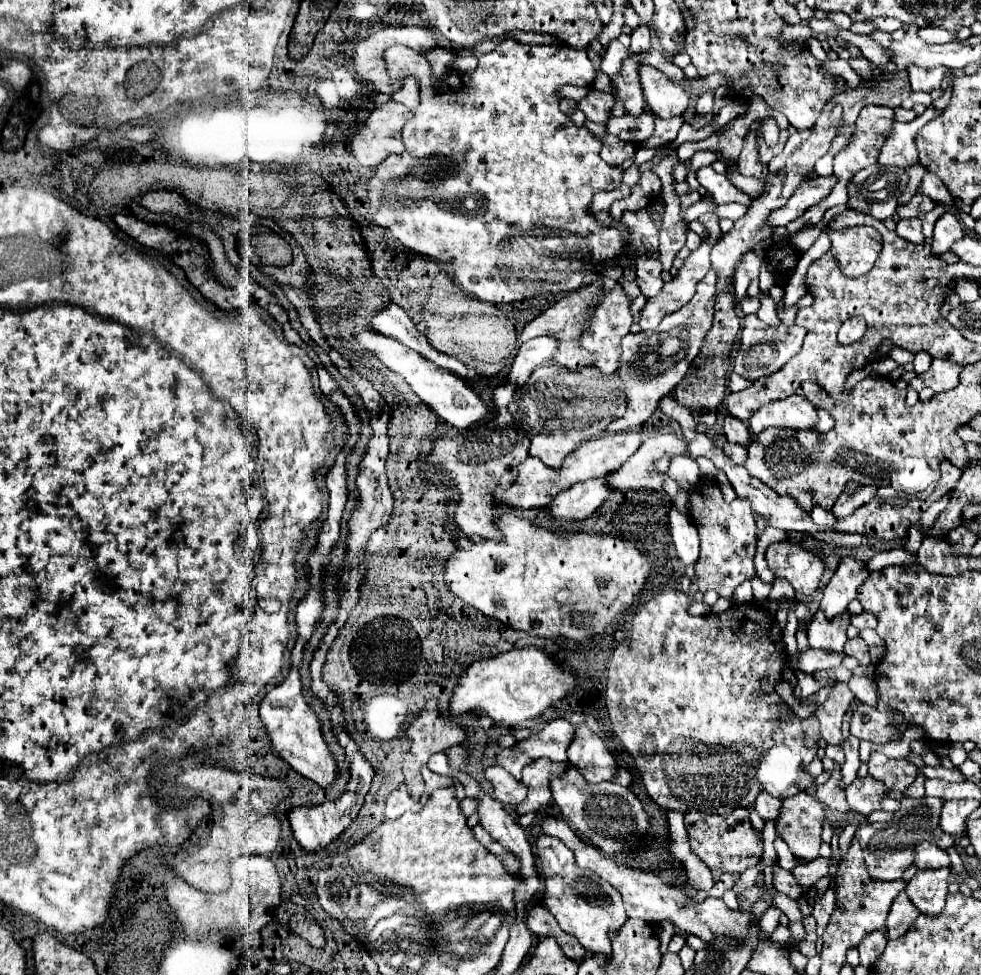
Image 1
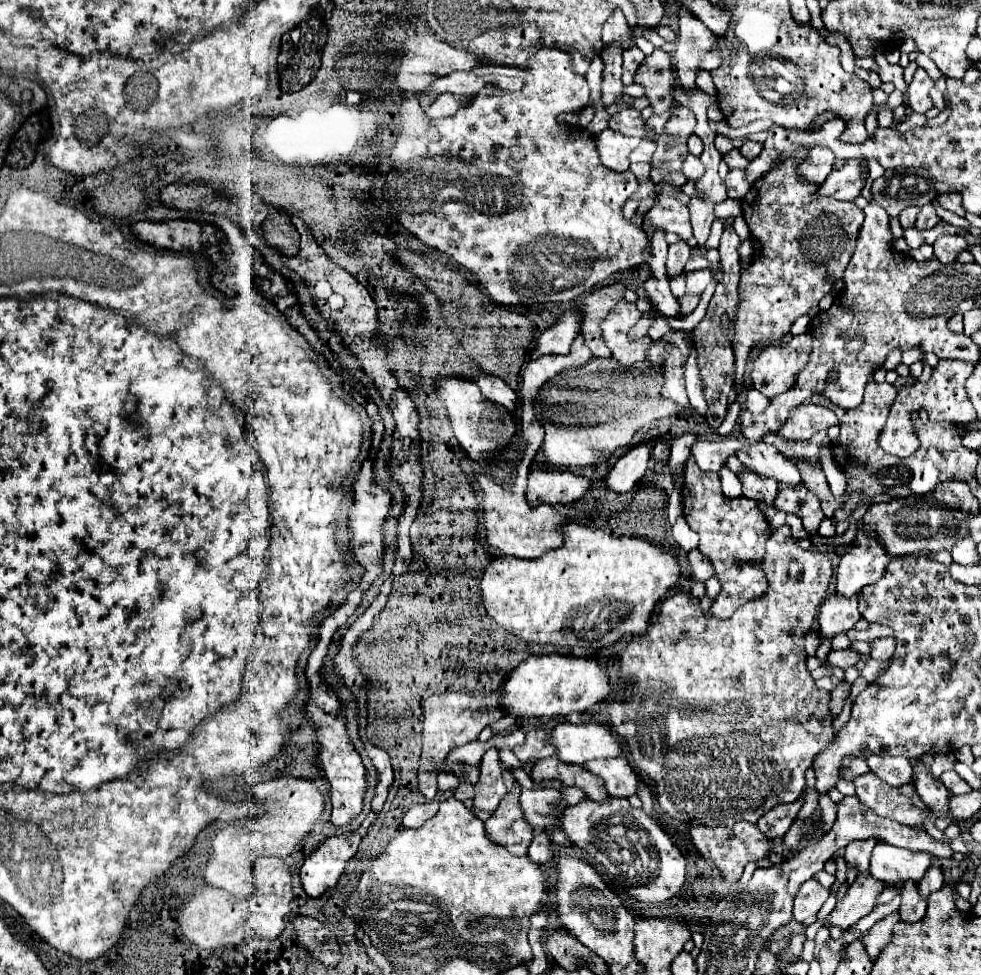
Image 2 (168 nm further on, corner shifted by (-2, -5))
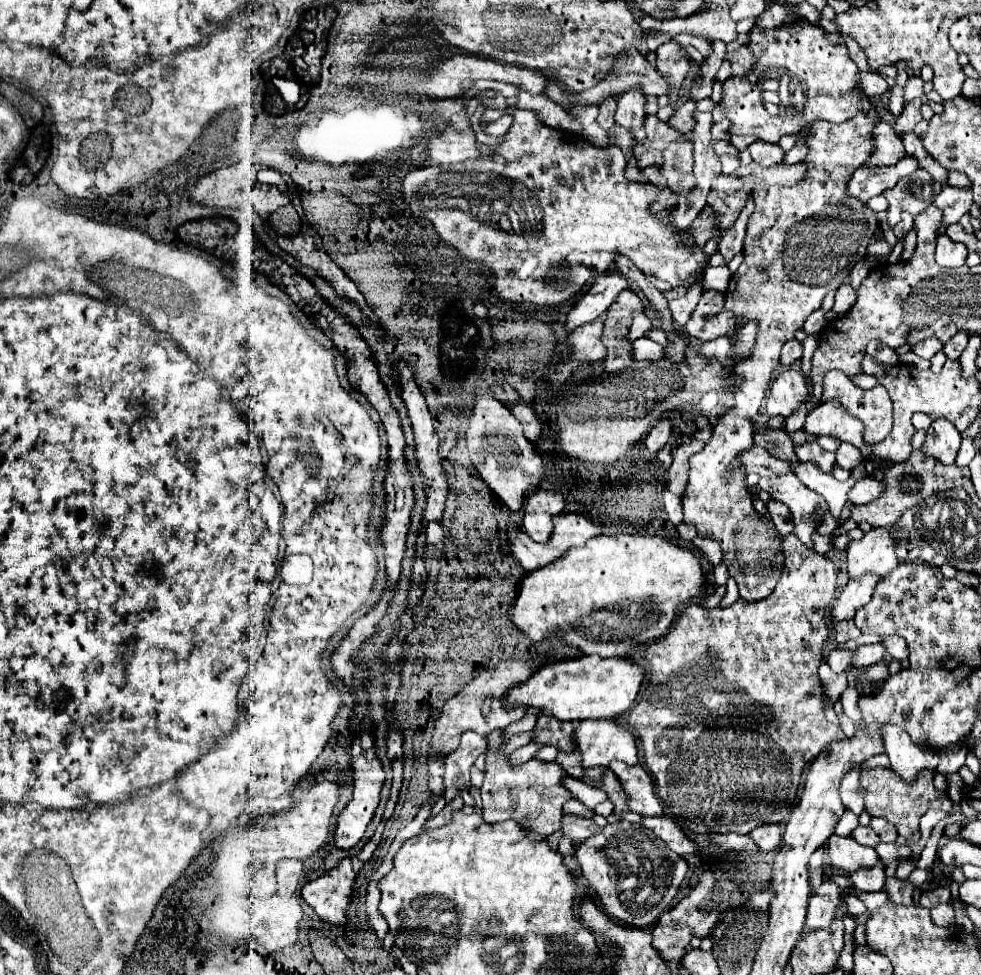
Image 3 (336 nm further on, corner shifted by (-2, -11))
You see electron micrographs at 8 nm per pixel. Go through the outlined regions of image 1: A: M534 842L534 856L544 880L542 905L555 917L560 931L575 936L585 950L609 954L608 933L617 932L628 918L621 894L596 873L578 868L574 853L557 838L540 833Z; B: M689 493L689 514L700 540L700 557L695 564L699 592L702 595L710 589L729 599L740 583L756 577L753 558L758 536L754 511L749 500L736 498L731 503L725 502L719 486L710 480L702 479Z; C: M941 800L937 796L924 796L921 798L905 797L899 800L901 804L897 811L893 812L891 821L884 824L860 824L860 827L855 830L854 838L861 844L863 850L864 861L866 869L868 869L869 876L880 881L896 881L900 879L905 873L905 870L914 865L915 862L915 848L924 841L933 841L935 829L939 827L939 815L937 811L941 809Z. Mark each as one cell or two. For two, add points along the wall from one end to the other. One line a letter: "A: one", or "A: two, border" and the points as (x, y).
A: one
B: one
C: one

